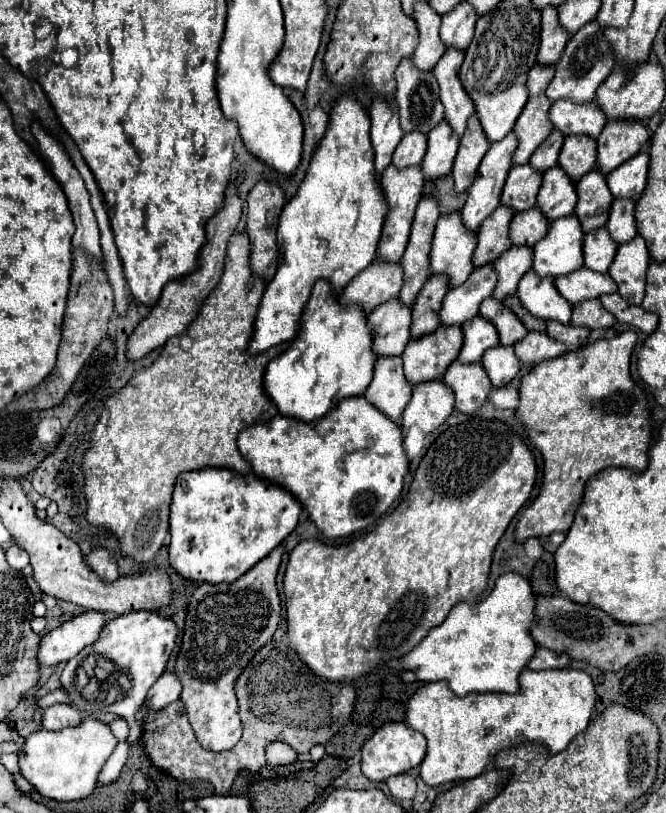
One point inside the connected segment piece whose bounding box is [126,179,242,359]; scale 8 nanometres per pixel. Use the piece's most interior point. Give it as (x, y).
(177, 307)

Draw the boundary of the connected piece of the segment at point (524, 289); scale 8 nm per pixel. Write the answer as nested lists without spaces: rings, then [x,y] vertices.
[[[526,273],[520,279],[516,295],[530,315],[542,321],[554,319],[562,325],[570,323],[572,307],[568,307],[568,301],[558,295],[552,279],[540,279],[536,277],[536,273]]]

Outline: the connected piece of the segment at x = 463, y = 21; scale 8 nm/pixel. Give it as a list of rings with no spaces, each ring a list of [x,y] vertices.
[[[462,1],[448,15],[444,15],[440,27],[440,39],[446,45],[446,49],[460,49],[460,51],[468,49],[476,19],[478,17],[474,9],[466,1]]]

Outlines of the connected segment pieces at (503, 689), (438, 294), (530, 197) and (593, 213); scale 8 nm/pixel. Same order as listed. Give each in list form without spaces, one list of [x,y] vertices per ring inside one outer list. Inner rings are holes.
[[[504,573],[504,575],[496,581],[496,587],[492,589],[492,593],[490,593],[484,601],[478,601],[478,603],[458,603],[458,605],[452,609],[452,613],[444,619],[442,625],[434,627],[434,629],[424,637],[424,641],[420,641],[410,653],[406,653],[406,655],[400,659],[400,667],[414,671],[420,681],[446,681],[446,683],[450,685],[450,689],[452,689],[456,695],[460,695],[460,697],[464,697],[464,695],[468,695],[468,693],[510,693],[510,695],[514,695],[514,693],[520,691],[520,681],[518,681],[520,673],[526,669],[528,661],[534,657],[534,653],[536,653],[536,649],[538,649],[538,645],[536,645],[536,641],[532,639],[532,633],[530,633],[530,631],[536,627],[536,613],[534,613],[534,607],[536,607],[536,595],[532,593],[530,581],[528,581],[526,577],[522,577],[520,573]]]
[[[432,277],[428,279],[424,289],[418,293],[414,305],[412,305],[412,325],[410,325],[410,339],[420,339],[422,335],[434,333],[438,329],[438,311],[440,301],[444,299],[444,293],[448,281],[444,277]]]
[[[528,163],[512,167],[500,195],[500,205],[512,207],[514,213],[532,209],[536,205],[536,193],[540,189],[540,181],[542,173],[534,171]]]
[[[592,169],[576,183],[576,195],[578,203],[574,215],[580,219],[584,233],[604,227],[608,221],[610,205],[614,201],[606,187],[606,177]]]

